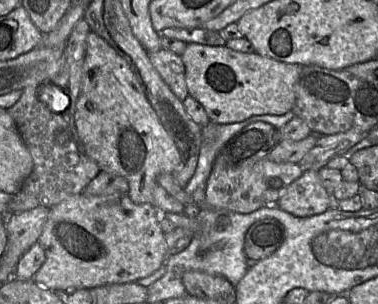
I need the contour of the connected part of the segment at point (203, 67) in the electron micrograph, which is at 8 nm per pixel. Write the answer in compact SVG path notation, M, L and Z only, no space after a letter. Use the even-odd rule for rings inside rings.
M187 43L181 58L189 95L204 107L213 123L231 124L254 115L282 115L295 105L301 65L281 62L256 52L235 51L226 45L199 43Z

